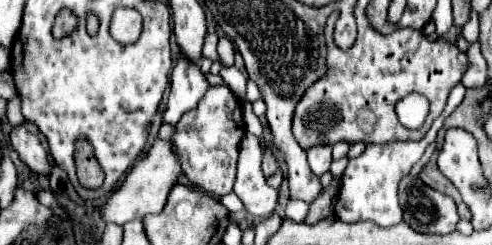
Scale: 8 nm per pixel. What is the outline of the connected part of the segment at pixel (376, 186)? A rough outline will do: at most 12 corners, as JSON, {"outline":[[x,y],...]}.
{"outline":[[465,87],[419,141],[367,143],[335,203],[345,223],[401,223],[397,185],[435,141]]}

